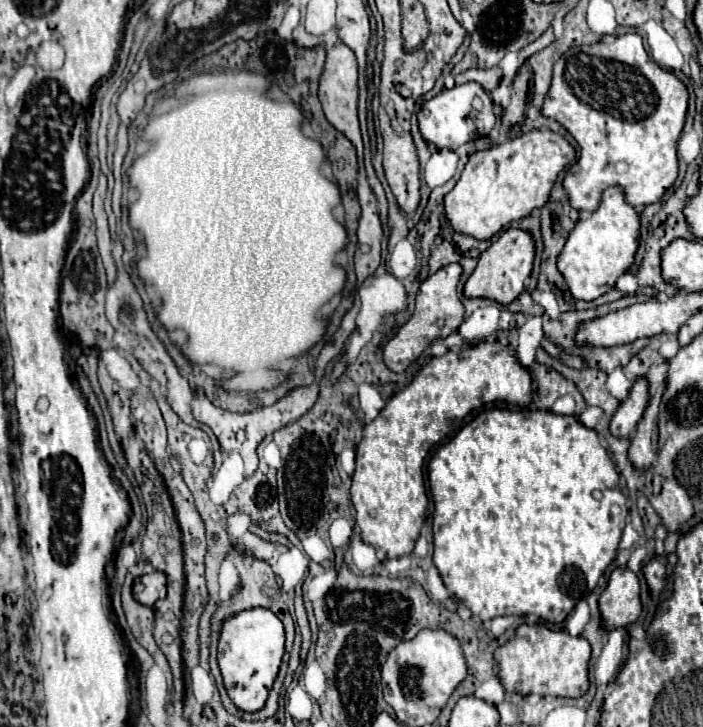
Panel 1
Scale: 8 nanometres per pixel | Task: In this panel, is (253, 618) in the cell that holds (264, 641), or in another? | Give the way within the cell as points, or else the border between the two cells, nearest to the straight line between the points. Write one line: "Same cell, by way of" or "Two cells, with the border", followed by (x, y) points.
Same cell, by way of (261, 630)

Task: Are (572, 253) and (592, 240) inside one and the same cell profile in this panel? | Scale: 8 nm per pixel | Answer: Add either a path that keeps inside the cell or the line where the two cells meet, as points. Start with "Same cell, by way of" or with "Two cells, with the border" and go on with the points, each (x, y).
Same cell, by way of (577, 258)

